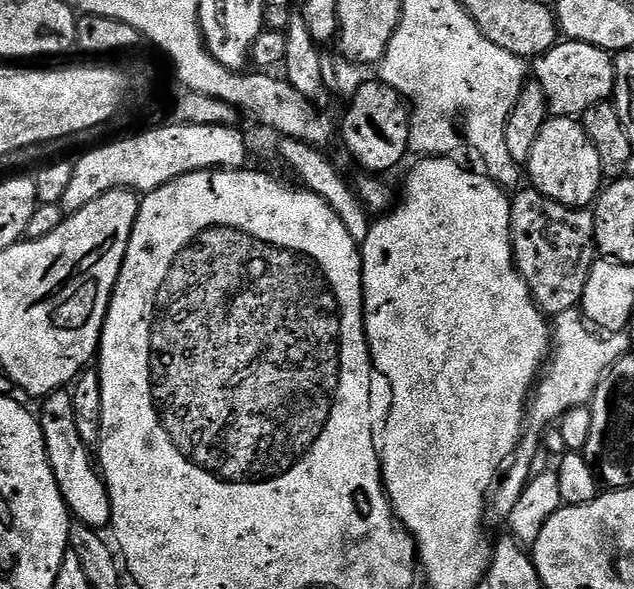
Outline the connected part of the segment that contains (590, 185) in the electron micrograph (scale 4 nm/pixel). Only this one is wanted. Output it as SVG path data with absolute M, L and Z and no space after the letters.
M551 117L547 124L537 133L537 141L533 144L533 153L529 153L525 171L531 174L530 186L536 191L545 193L545 197L553 197L553 201L561 201L566 207L590 208L599 197L604 186L601 157L597 157L597 149L593 149L593 141L585 133L582 122L575 117Z

